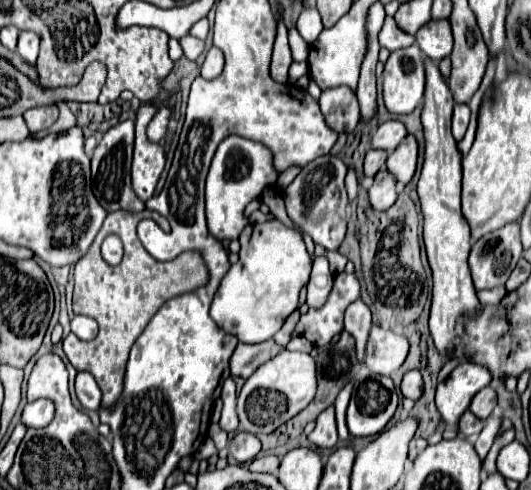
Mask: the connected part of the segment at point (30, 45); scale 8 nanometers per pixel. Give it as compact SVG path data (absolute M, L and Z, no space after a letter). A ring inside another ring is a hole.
M23 30L19 34L19 44L17 44L17 50L19 54L29 62L29 64L35 64L37 60L37 54L39 54L39 36L31 30Z

